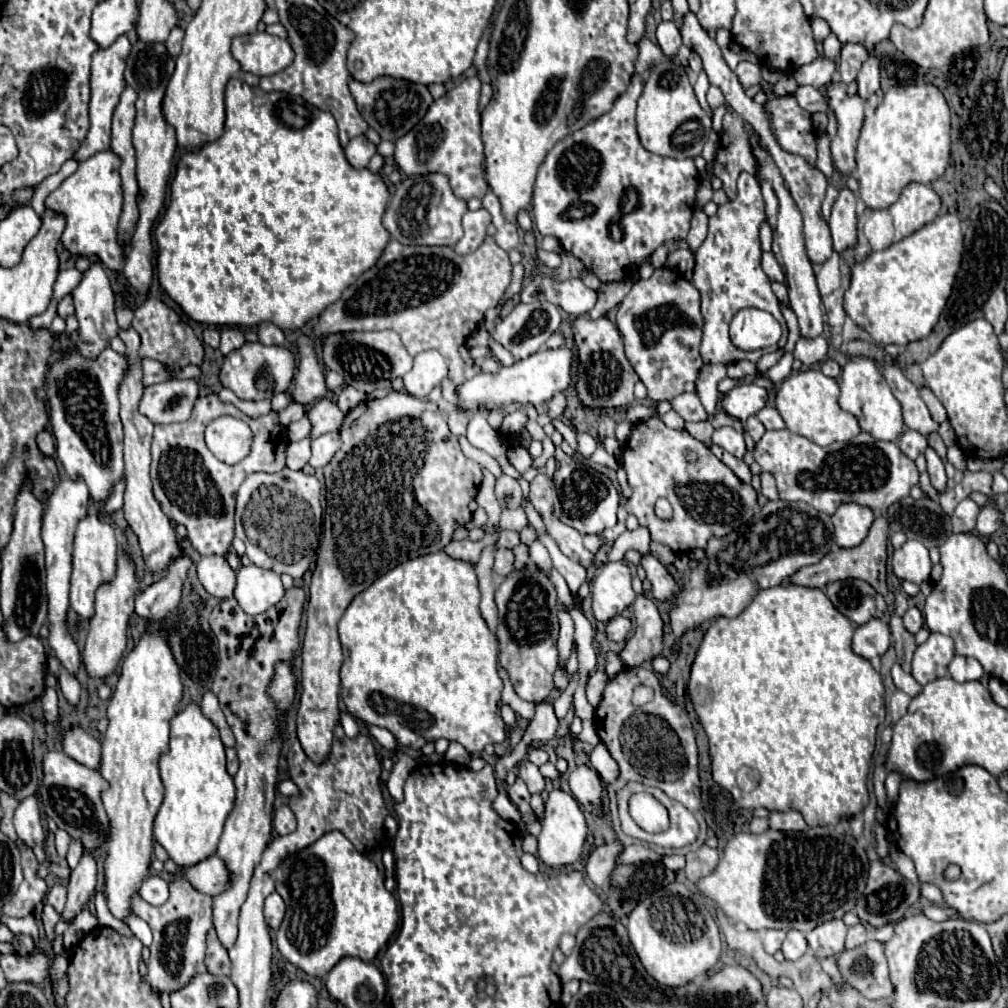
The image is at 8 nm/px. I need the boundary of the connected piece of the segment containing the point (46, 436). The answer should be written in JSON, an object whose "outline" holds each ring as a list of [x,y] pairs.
{"outline":[[[42,431],[40,435],[38,435],[38,447],[40,447],[40,451],[44,453],[44,455],[54,455],[56,453],[56,447],[54,447],[54,435],[52,433],[48,433],[48,431]]]}

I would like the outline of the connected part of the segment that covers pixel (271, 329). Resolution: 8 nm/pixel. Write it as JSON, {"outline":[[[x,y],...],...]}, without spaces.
{"outline":[[[260,323],[258,325],[258,341],[262,345],[282,345],[284,333],[274,323]]]}

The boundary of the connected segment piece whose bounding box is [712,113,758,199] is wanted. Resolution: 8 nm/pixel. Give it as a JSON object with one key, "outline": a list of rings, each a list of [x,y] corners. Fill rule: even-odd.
{"outline":[[[726,113],[724,129],[720,135],[720,149],[712,173],[722,179],[722,189],[726,191],[728,199],[736,197],[736,179],[742,171],[752,175],[758,171],[758,163],[748,141],[748,123],[736,113]]]}

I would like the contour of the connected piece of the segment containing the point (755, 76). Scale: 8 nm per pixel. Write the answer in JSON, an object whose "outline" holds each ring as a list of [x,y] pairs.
{"outline":[[[740,61],[738,67],[736,67],[736,75],[738,75],[740,85],[742,85],[744,89],[748,89],[748,87],[752,87],[752,85],[760,85],[760,81],[762,81],[760,65],[750,63],[750,61]]]}

